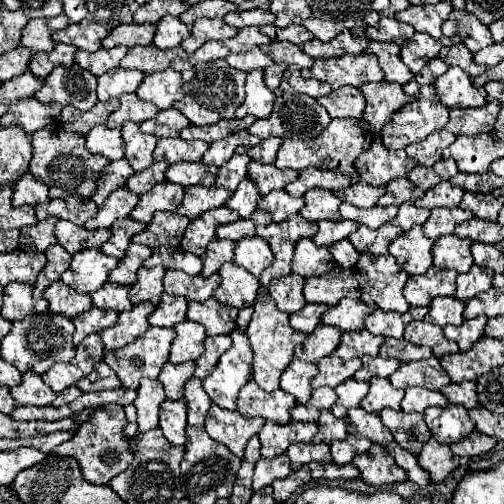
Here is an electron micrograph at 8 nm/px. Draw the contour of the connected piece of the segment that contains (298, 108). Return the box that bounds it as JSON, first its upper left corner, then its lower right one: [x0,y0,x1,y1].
[249,90,331,138]

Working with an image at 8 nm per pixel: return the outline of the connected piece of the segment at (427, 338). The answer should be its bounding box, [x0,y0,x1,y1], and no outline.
[405,322,459,358]

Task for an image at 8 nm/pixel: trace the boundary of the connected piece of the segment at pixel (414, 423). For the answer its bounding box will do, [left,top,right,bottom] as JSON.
[381,410,431,454]

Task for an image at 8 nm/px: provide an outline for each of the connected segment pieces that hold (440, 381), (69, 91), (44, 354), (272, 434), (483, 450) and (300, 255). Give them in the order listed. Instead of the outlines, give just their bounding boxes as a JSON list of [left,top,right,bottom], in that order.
[[389,356,451,390],[35,64,97,110],[1,312,75,374],[259,422,317,458],[451,430,497,456],[291,238,337,278]]

